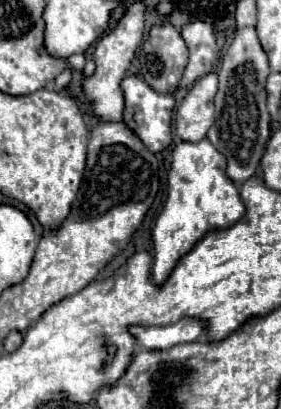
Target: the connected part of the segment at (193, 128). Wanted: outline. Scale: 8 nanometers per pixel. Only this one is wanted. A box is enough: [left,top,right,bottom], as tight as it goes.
[175,71,217,141]

